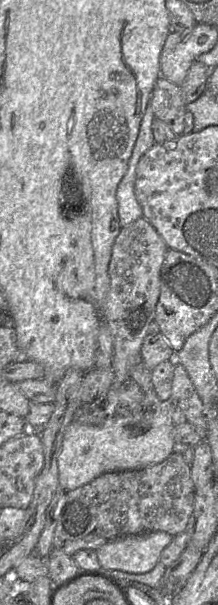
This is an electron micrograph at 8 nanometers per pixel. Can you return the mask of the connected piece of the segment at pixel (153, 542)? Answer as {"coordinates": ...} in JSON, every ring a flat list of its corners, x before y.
{"coordinates":[[163,531,124,536,105,543,95,552,101,570,143,574,159,563,162,551,173,538,174,536]]}

